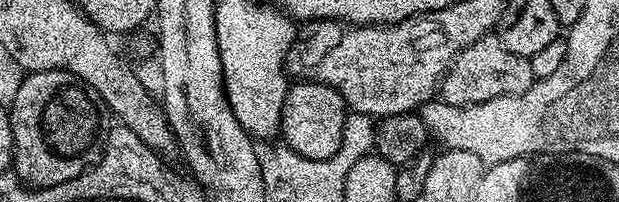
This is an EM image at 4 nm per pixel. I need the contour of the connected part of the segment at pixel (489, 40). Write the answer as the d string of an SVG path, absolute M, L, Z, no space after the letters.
M488 33L474 44L466 47L455 58L452 66L444 75L438 91L439 97L451 106L473 106L486 100L514 96L529 90L533 84L532 69L528 59L512 54L506 44L495 33Z

